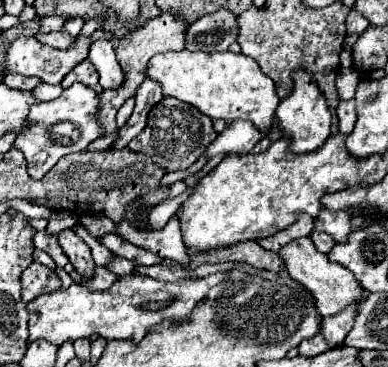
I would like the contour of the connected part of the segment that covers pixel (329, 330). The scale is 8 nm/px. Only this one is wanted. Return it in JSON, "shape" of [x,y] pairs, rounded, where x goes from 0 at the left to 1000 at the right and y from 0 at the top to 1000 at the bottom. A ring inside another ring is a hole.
{"shape":[[[933,817],[892,834],[892,845],[881,845],[881,856],[861,856],[861,866],[835,866],[830,872],[830,916],[845,926],[851,948],[861,943],[881,943],[892,910],[907,899],[912,888],[912,856],[923,856],[923,834]]]}

